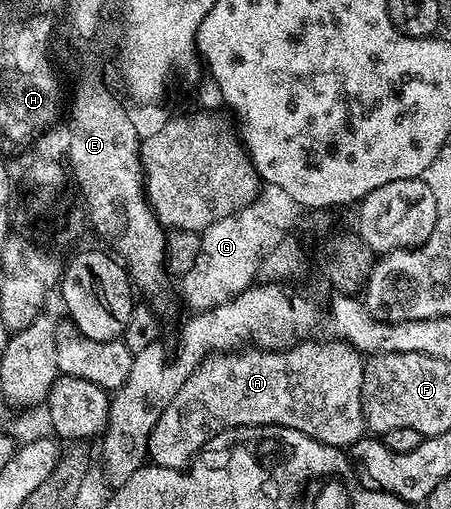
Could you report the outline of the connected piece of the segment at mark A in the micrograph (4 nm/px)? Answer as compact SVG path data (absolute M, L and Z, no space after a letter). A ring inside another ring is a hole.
M299 341L284 351L239 349L209 355L180 385L180 393L172 397L172 405L160 413L160 421L148 437L148 459L155 467L183 470L212 437L233 427L287 427L296 429L324 445L353 448L367 434L362 412L363 356L345 341L310 343Z

